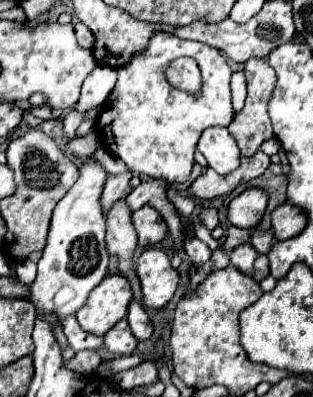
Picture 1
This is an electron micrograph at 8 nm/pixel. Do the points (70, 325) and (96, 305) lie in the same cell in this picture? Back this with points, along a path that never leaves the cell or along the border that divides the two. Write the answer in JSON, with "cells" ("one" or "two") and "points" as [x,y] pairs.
{"cells":"two","points":[[76,315],[77,320],[81,325],[81,328],[83,328],[85,332],[88,332],[89,334],[94,334],[98,337],[103,337]]}

